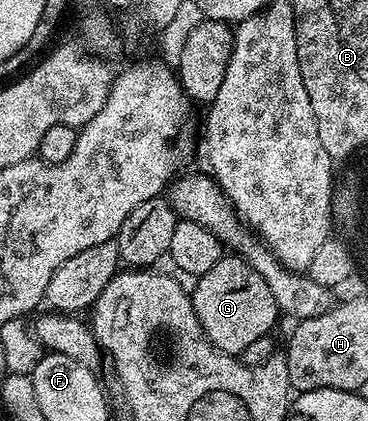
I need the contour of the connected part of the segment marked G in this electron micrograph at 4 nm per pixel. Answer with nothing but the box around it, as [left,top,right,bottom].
[190,254,281,354]

